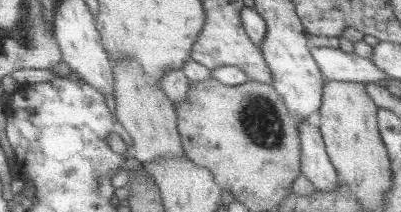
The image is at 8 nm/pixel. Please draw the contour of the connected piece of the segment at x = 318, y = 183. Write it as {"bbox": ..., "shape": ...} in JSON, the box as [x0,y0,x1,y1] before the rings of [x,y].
{"bbox":[298,120,339,193],"shape":[[[309,120],[298,121],[299,142],[301,142],[300,170],[317,191],[323,193],[334,190],[339,183],[339,175],[326,152],[325,141],[320,129]]]}

